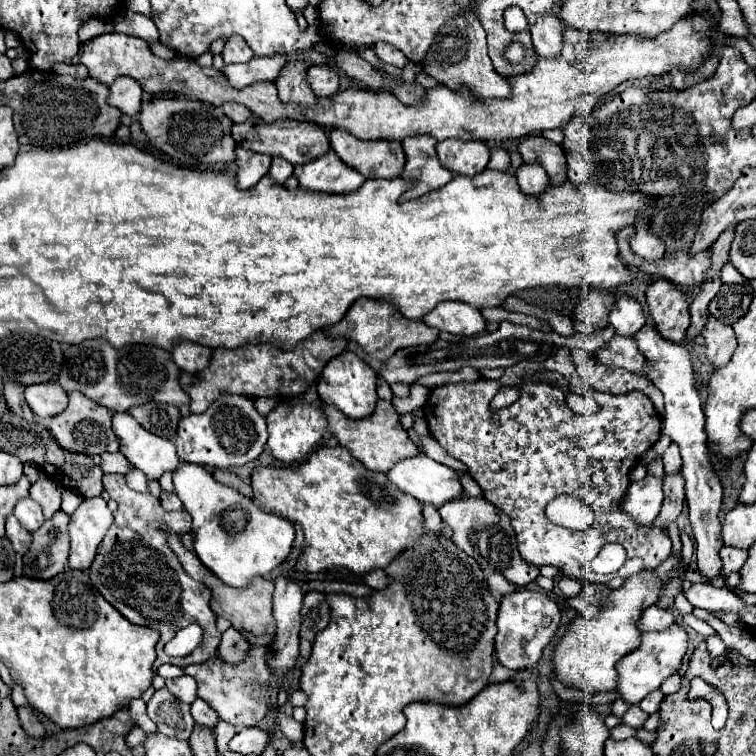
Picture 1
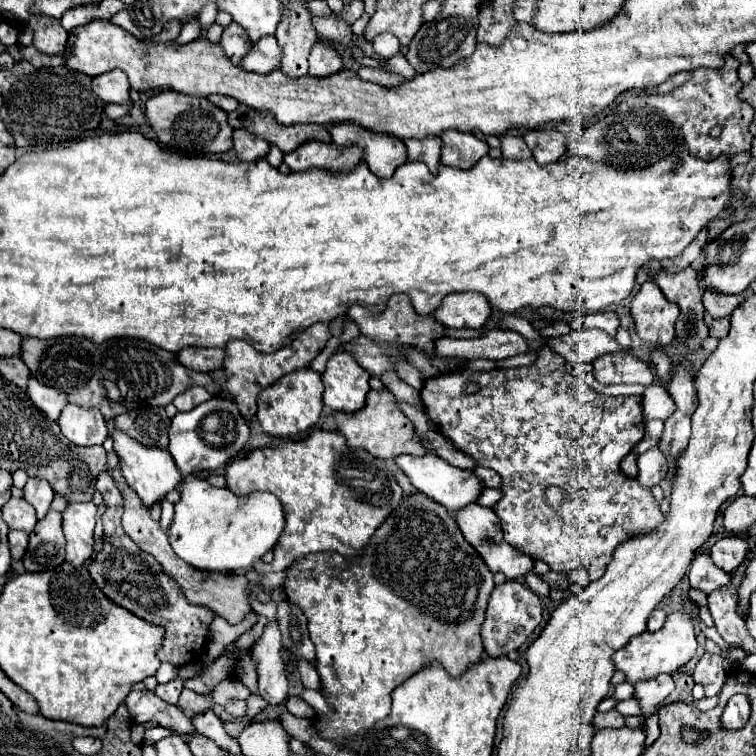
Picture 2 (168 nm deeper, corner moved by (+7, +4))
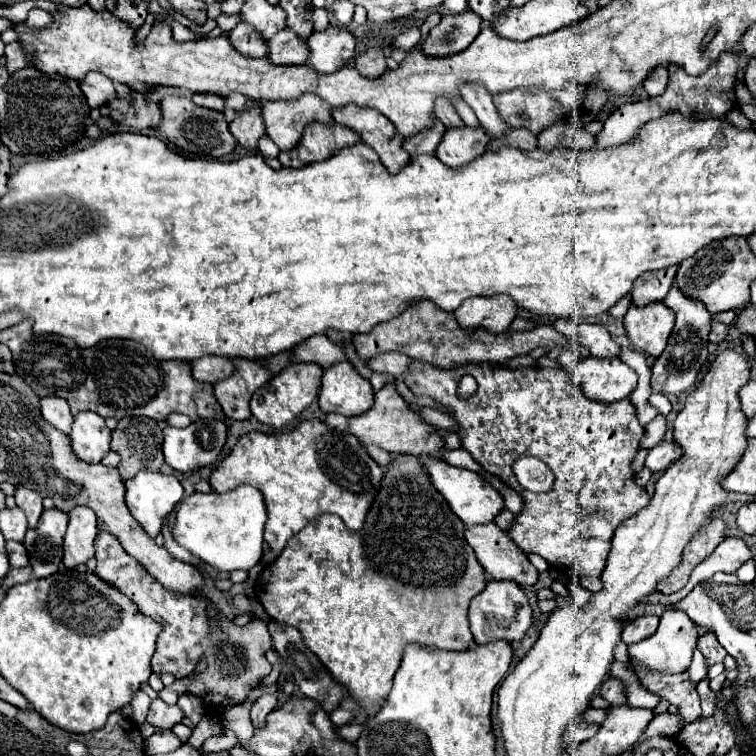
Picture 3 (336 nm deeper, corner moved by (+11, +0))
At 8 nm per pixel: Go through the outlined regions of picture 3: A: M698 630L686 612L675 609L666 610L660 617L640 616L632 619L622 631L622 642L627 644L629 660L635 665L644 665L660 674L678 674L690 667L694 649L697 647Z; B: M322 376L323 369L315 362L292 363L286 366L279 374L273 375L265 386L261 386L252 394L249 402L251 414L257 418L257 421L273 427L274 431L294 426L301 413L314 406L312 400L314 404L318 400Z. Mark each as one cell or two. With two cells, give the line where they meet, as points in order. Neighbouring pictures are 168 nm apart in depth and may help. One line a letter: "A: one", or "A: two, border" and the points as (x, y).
A: two, border (659, 617), (657, 627), (651, 635), (628, 646)
B: one

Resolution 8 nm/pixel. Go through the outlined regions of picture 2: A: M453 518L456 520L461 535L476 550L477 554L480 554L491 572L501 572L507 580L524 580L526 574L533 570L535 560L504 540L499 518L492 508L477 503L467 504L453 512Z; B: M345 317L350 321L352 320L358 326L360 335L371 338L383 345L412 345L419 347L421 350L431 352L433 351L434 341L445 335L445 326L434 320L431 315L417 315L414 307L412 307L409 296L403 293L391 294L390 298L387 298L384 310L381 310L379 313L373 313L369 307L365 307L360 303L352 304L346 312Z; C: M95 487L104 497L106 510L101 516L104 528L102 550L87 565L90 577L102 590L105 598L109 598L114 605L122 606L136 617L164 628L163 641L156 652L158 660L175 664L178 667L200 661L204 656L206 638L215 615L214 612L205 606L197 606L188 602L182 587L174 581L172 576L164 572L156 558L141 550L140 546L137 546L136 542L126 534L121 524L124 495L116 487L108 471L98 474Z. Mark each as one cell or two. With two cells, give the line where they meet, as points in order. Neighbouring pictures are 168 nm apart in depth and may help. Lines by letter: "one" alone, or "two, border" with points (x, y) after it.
A: one
B: one
C: one

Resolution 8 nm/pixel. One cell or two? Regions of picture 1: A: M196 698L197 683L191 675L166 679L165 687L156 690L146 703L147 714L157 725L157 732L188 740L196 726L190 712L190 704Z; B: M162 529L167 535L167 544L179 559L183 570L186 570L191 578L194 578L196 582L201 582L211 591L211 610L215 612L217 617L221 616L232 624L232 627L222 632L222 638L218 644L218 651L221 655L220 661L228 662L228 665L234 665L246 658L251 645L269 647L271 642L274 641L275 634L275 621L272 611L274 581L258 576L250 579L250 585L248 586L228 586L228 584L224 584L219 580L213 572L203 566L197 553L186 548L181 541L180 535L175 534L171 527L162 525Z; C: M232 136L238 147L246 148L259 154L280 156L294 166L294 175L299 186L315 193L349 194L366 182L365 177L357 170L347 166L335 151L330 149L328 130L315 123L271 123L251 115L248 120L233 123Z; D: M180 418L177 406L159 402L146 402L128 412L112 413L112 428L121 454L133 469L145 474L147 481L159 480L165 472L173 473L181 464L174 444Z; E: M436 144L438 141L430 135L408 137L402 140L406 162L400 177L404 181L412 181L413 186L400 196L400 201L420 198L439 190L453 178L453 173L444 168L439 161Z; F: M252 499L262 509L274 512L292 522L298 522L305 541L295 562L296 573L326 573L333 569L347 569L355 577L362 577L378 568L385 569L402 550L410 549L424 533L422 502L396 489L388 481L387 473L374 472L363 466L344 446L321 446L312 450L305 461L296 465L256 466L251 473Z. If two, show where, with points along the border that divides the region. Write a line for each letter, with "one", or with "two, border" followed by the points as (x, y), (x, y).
A: two, border (164, 688), (166, 687), (180, 701), (189, 704)
B: two, border (231, 627), (238, 630), (252, 644)
C: two, border (329, 148), (323, 155), (297, 164), (294, 167)
D: two, border (128, 412), (143, 428), (173, 441)
E: one
F: one

